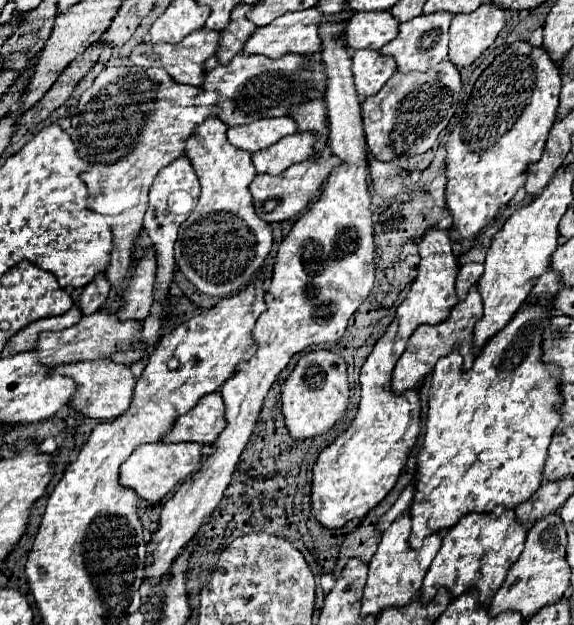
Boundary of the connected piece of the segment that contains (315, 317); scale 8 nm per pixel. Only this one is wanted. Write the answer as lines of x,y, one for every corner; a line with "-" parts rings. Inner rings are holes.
323,28
323,52
321,52
323,62
327,64
327,116
329,116
329,146
335,156
343,160
335,172
331,172
327,186
319,200
293,224
291,232
283,238
279,244
277,256
275,256
275,268
273,268
273,278
271,286
265,294
265,304
267,310
259,316
255,330
253,330
253,340
257,344
257,352
251,356
251,360
237,364
235,374
223,384
221,396
225,400
225,418
227,418
227,428
219,434
215,440
215,454
209,456
201,470
195,472
189,480
185,480
179,490
163,504
161,516
159,516
159,528
153,534
153,554
151,554
151,564
147,566
147,586
149,592
157,592
161,578
167,574
171,568
173,560
177,554
185,548
185,544
197,534
201,528
203,520
211,516
219,500
223,498
223,492
227,484
231,482
231,474
235,470
235,464
239,462
239,456
255,428
257,414
261,410
261,404
275,382
277,374
289,364
291,356
305,350
311,344
325,344
325,342
337,342
351,318
351,314
365,302
369,296
373,282
375,282
375,246
373,246
373,206
367,190
367,146
365,146
365,132
361,124
361,106
357,98
357,90
353,84
353,74
351,74
351,58
345,52
345,44
339,44
339,32
335,28

